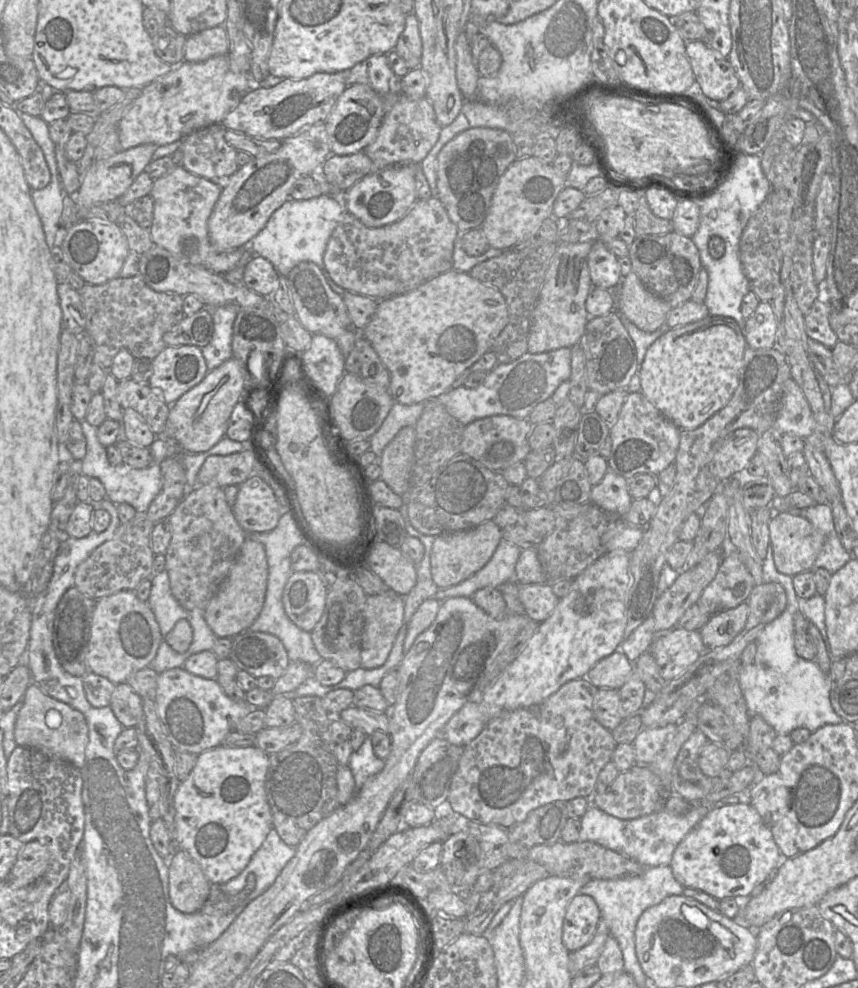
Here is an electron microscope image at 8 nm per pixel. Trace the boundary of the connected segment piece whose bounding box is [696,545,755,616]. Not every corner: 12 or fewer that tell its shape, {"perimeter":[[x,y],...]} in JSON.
{"perimeter":[[724,545],[714,579],[696,602],[710,616],[746,602],[755,586]]}

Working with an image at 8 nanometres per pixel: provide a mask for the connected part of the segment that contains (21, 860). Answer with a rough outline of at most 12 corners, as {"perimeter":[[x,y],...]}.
{"perimeter":[[25,843],[6,881],[32,885],[48,868],[47,845]]}

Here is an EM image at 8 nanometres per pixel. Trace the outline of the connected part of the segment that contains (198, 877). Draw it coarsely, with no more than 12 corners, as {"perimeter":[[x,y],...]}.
{"perimeter":[[182,849],[168,862],[169,896],[183,913],[199,911],[211,890]]}

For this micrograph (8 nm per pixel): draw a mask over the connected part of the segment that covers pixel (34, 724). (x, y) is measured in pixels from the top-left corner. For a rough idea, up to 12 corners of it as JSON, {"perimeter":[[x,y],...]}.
{"perimeter":[[32,682],[15,723],[18,746],[80,769],[84,715]]}

